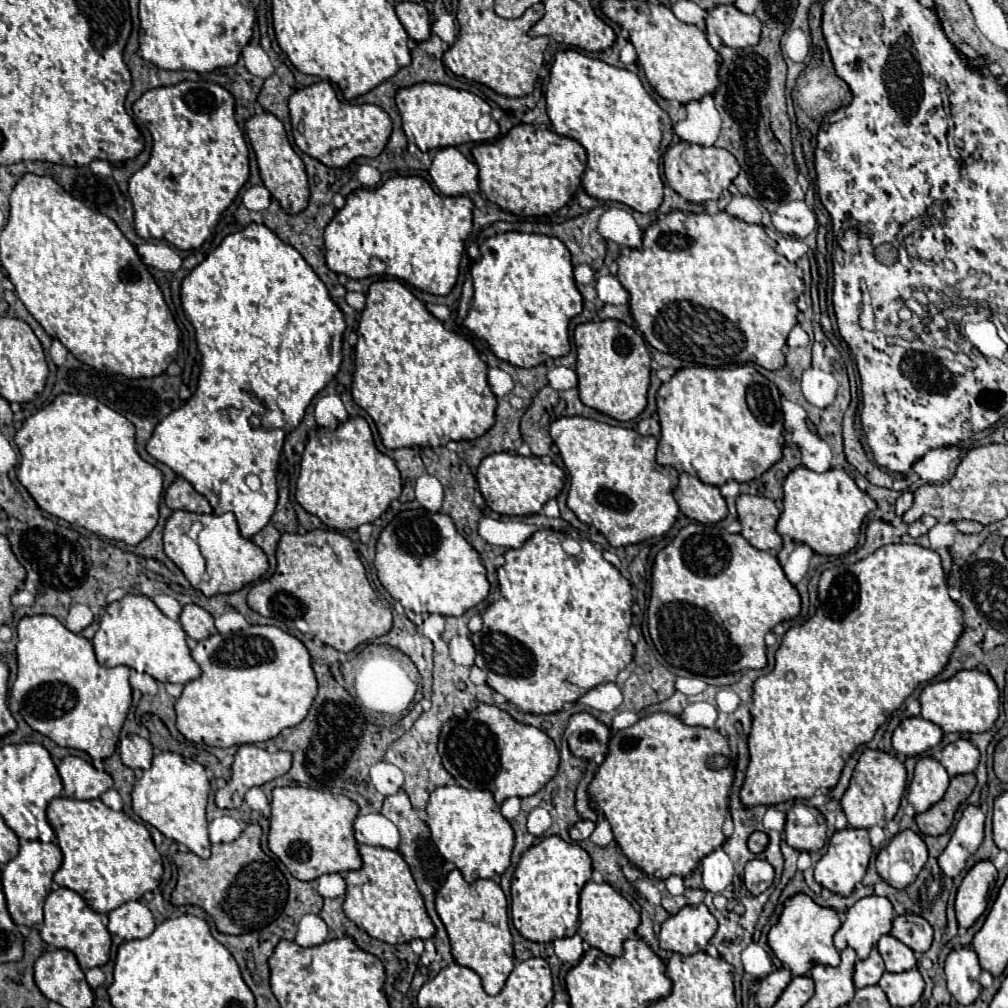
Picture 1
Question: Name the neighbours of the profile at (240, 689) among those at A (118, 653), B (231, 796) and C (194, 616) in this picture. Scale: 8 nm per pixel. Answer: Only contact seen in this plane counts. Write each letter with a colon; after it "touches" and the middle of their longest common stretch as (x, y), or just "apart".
A: touches (197, 664)
B: touches (250, 743)
C: touches (207, 637)

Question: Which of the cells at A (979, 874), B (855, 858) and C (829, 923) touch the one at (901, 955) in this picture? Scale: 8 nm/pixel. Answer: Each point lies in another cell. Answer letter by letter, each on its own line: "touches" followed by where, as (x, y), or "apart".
A: apart
B: apart
C: apart

